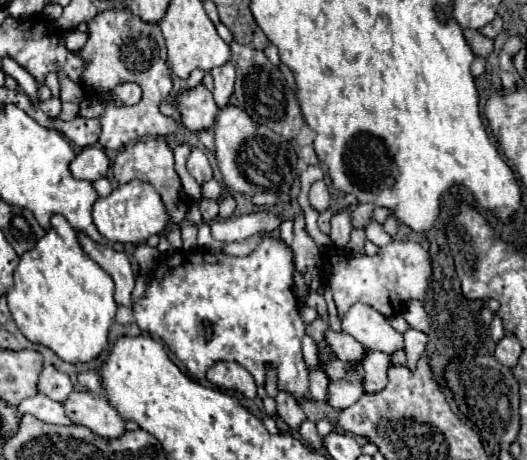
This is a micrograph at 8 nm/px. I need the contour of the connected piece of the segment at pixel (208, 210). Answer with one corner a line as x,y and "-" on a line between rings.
202,200
202,202
200,202
200,212
202,212
204,222
212,222
212,220
218,216
218,202

